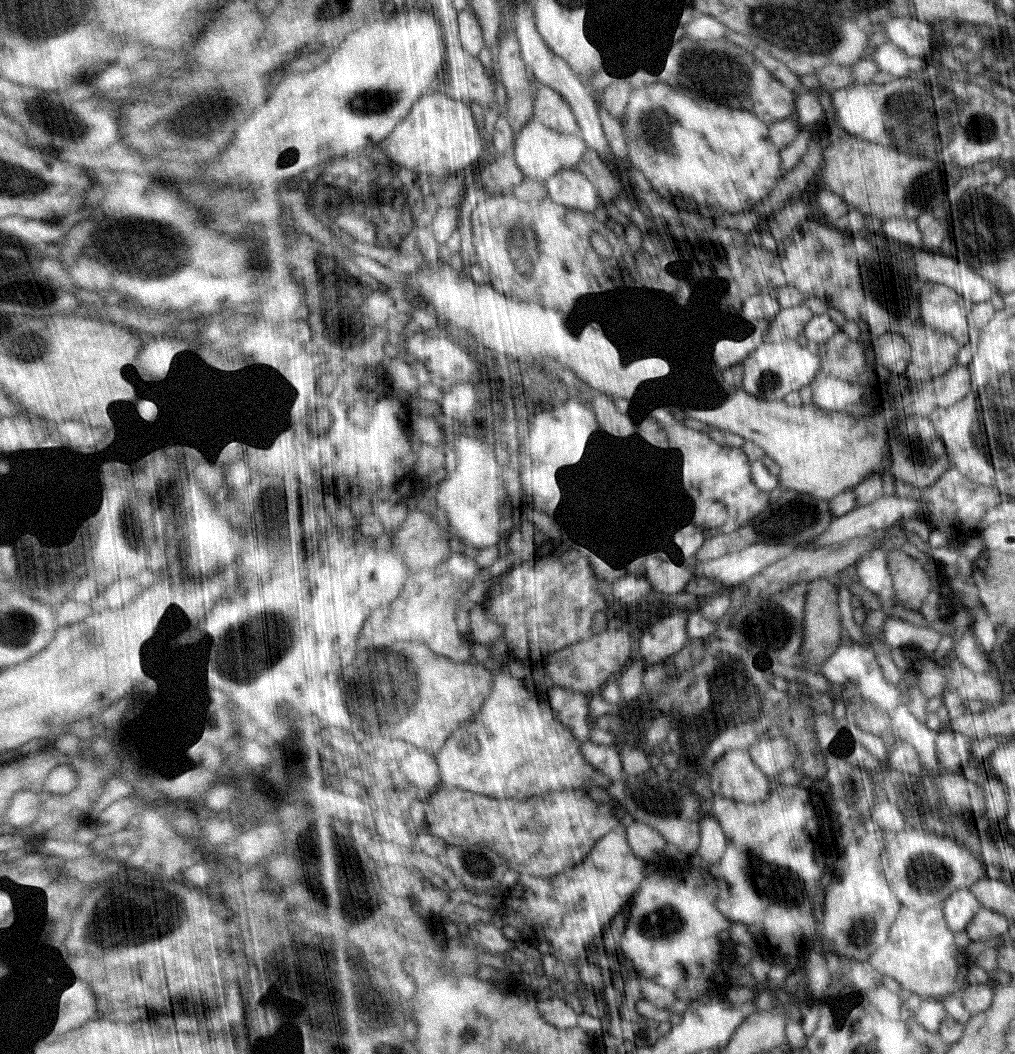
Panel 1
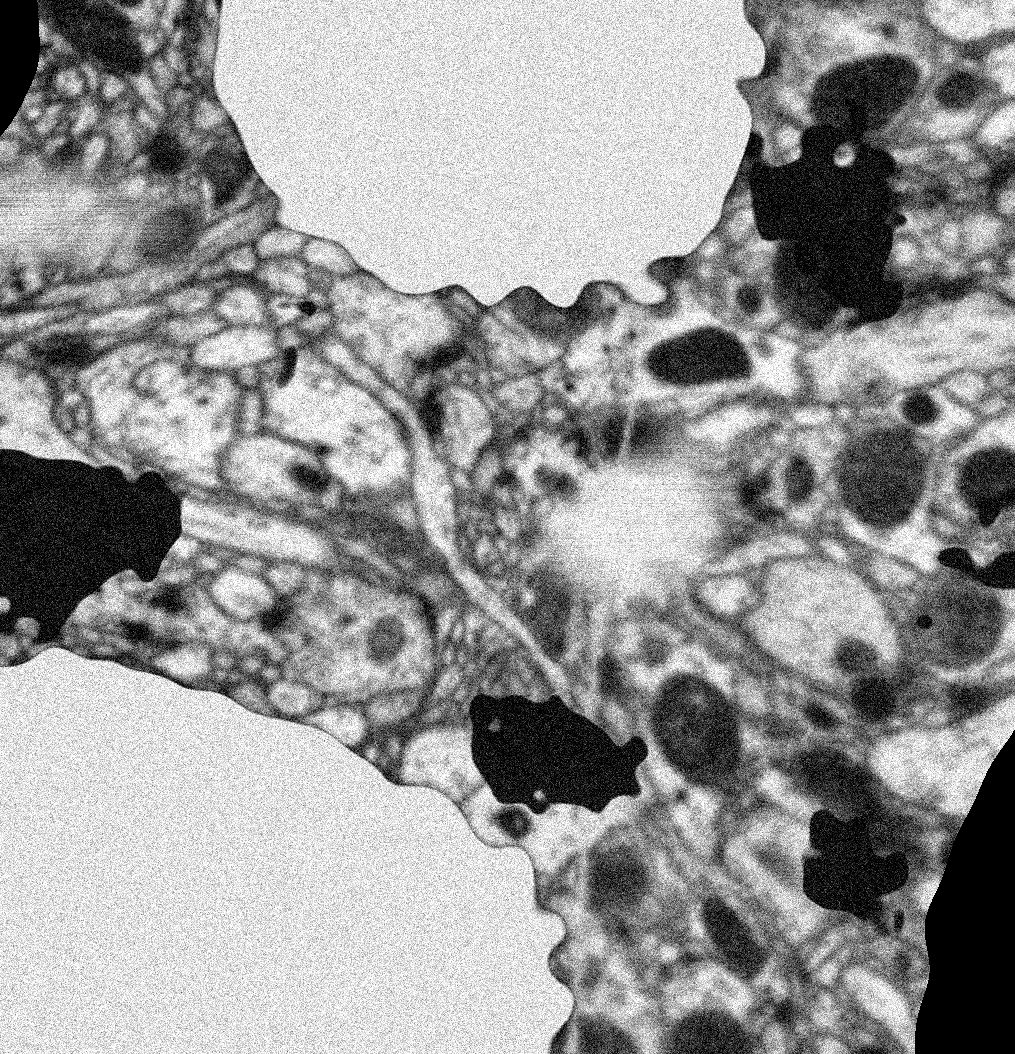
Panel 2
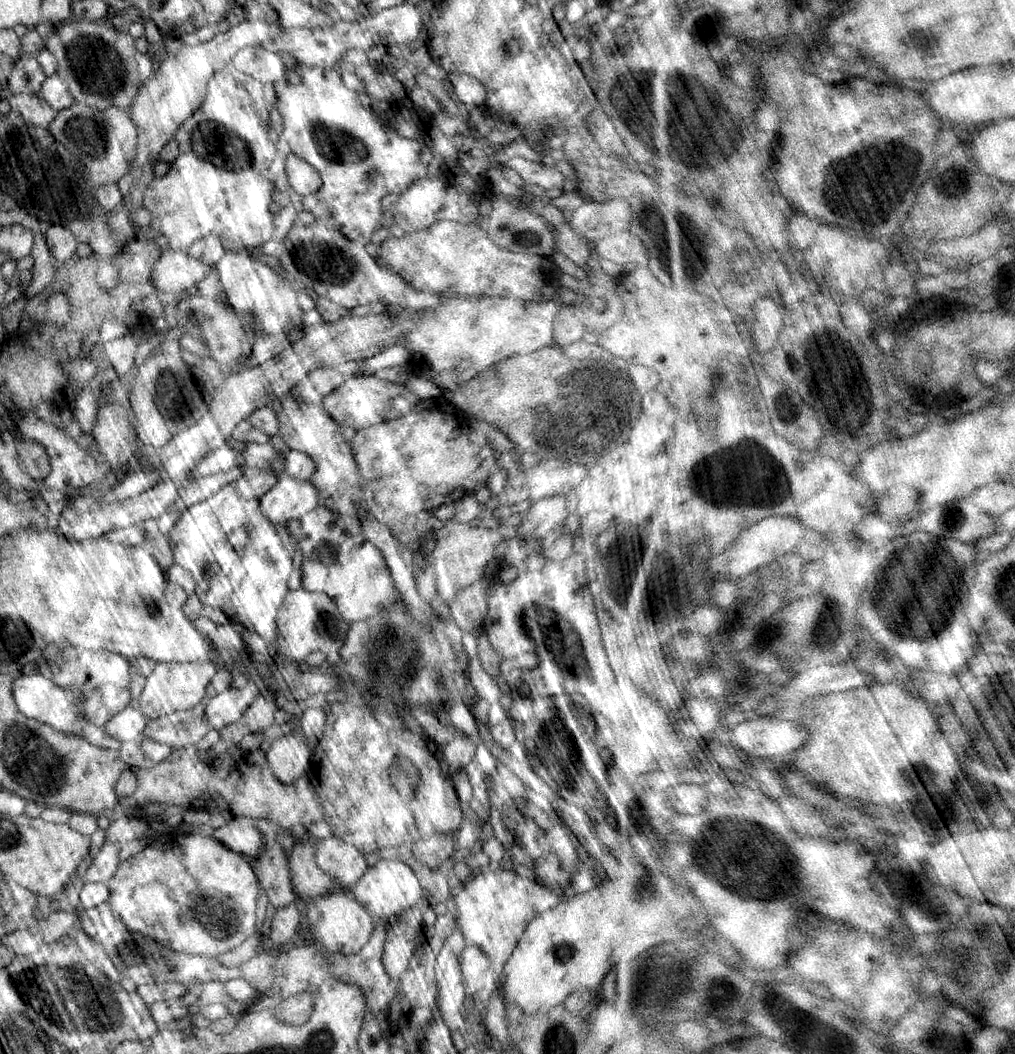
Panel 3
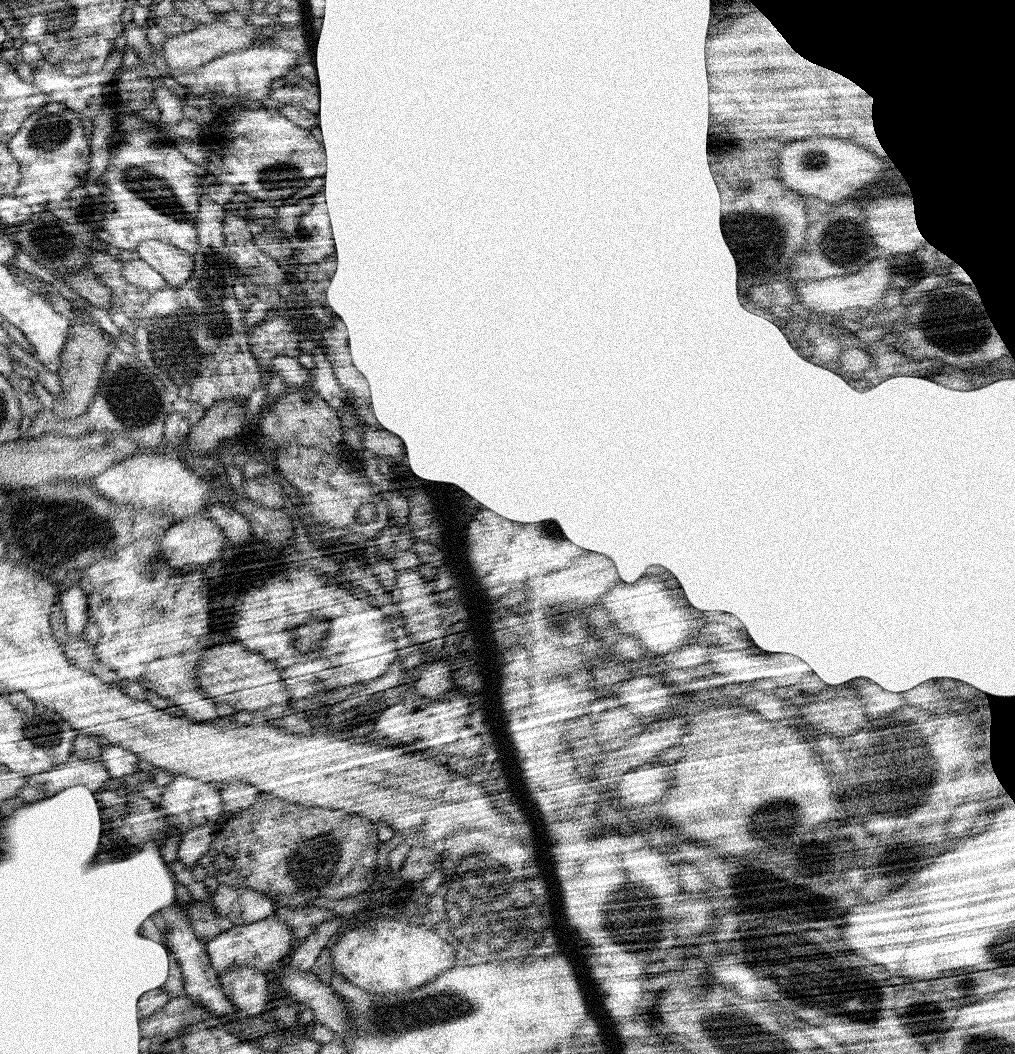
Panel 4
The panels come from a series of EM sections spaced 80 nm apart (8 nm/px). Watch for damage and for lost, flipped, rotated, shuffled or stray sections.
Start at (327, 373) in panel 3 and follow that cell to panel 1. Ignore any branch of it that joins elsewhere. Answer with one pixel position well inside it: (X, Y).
(665, 638)

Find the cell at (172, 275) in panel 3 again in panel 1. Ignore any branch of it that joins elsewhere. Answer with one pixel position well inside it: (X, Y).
(772, 756)

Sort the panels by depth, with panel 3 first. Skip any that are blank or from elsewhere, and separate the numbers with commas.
3, 2, 1, 4

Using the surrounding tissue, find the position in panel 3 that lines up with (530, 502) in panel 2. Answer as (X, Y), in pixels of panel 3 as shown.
(524, 651)

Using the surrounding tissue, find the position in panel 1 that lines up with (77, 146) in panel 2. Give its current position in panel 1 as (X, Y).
(912, 685)

